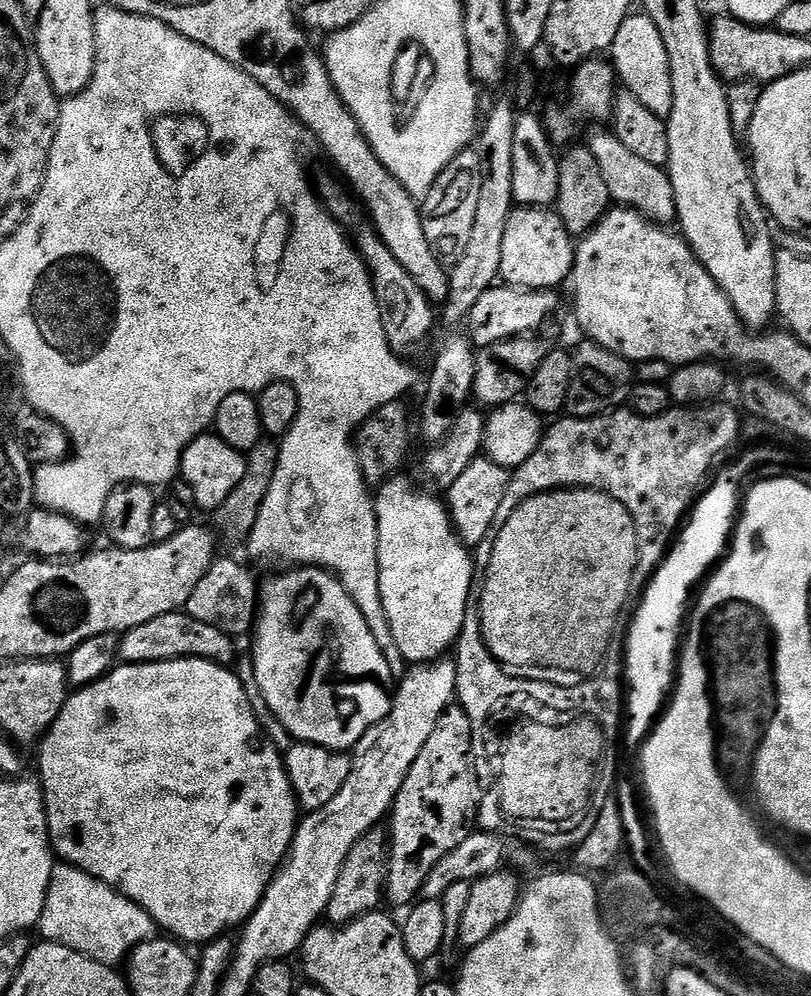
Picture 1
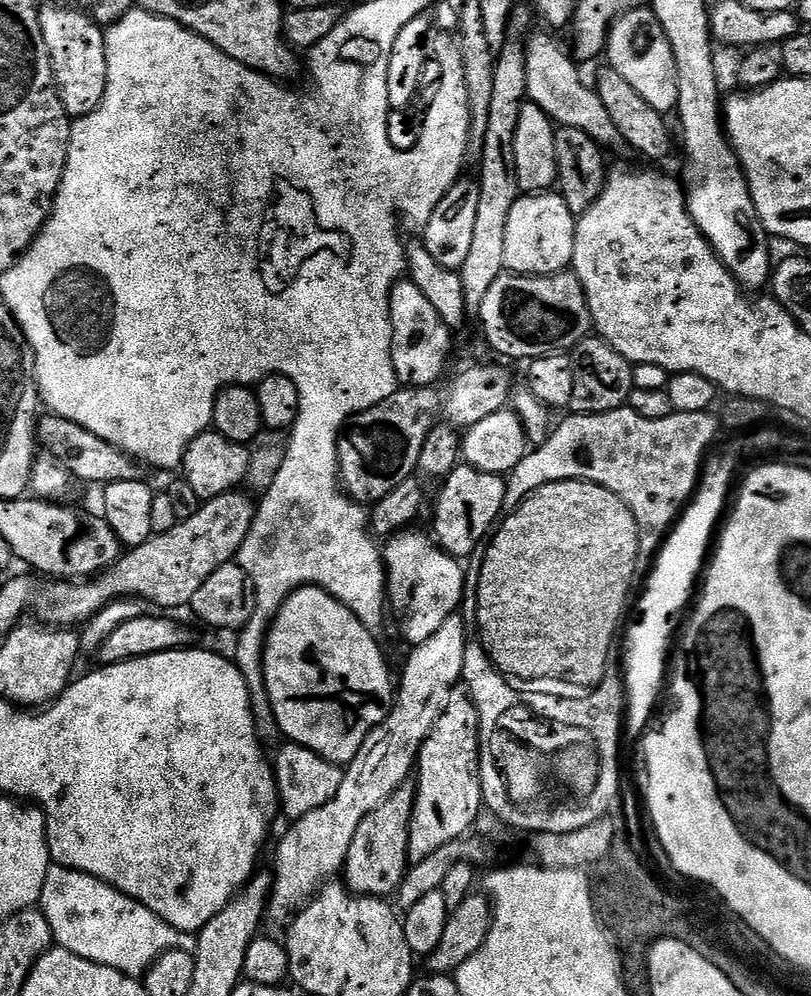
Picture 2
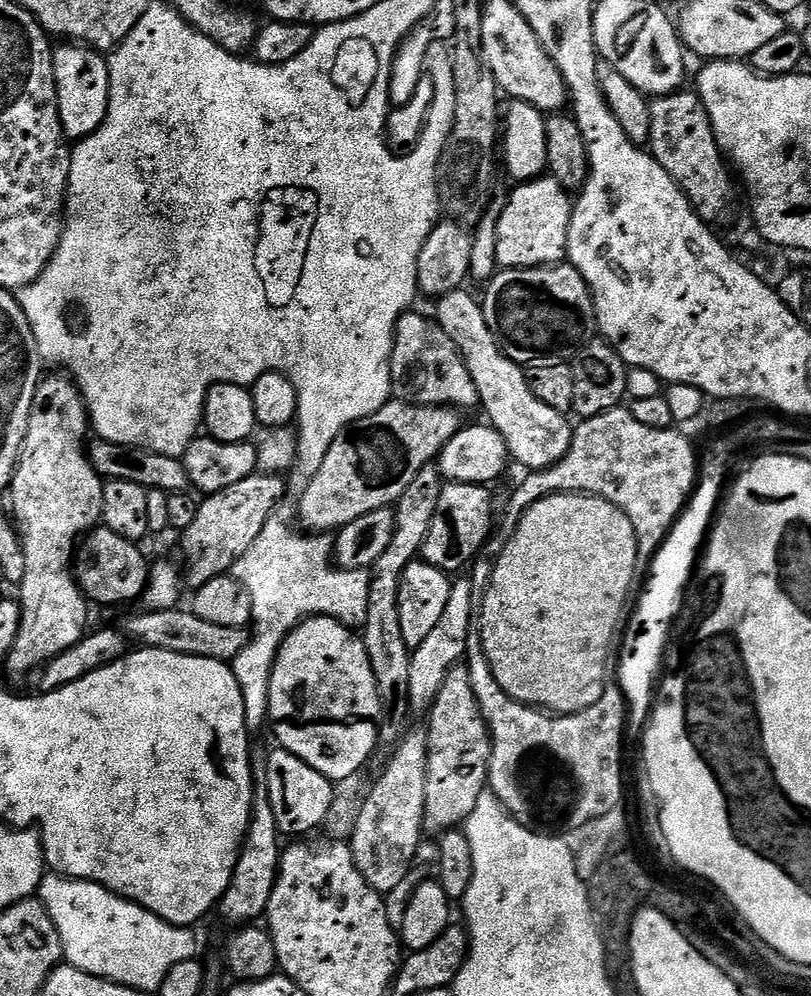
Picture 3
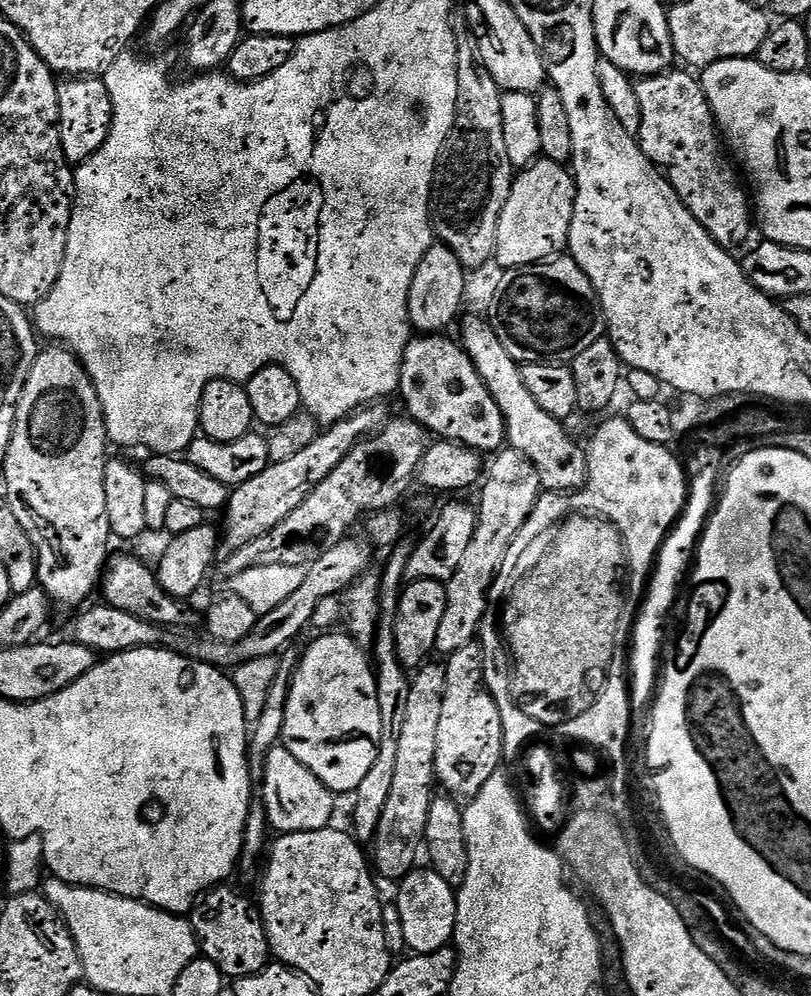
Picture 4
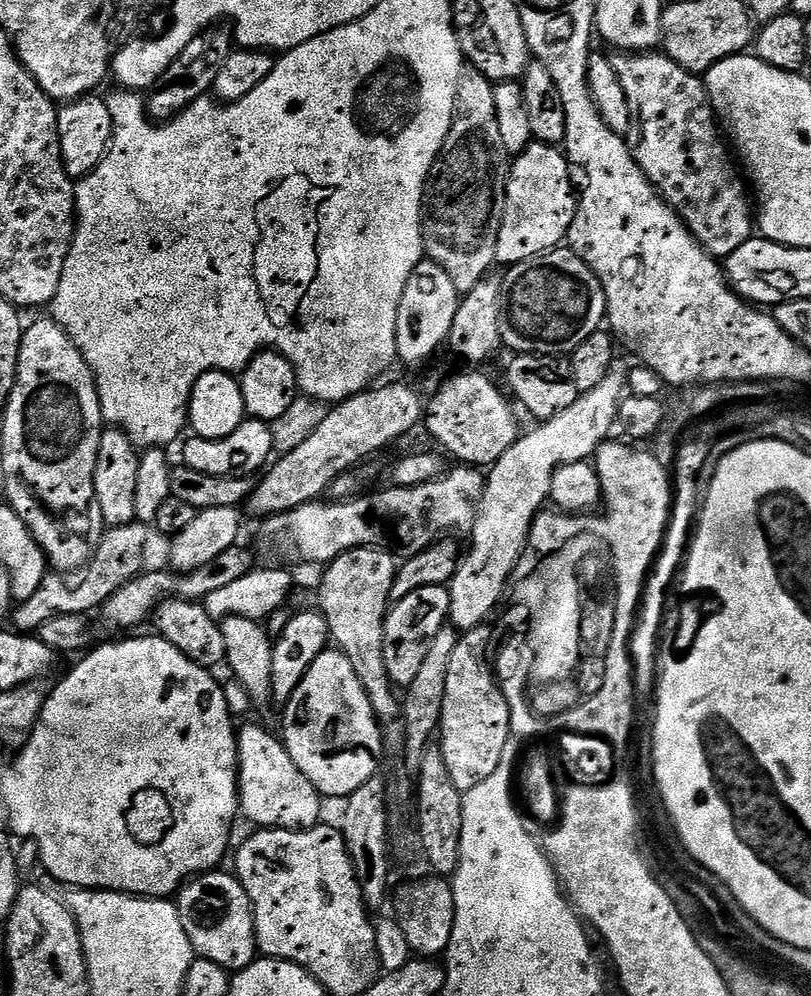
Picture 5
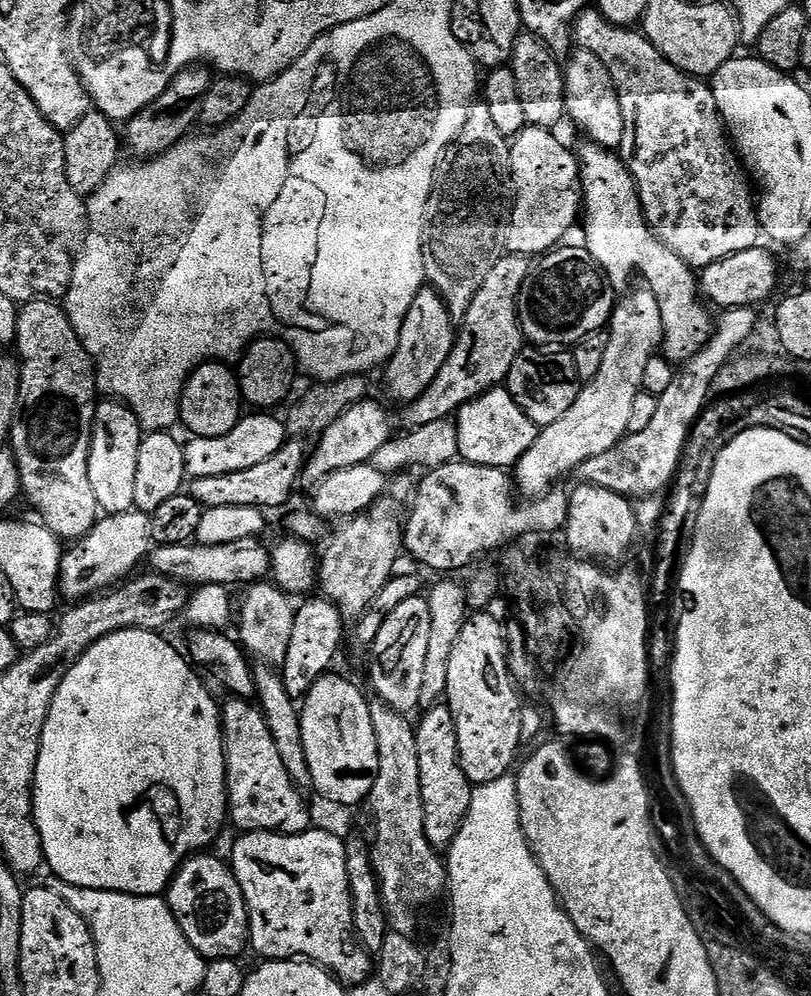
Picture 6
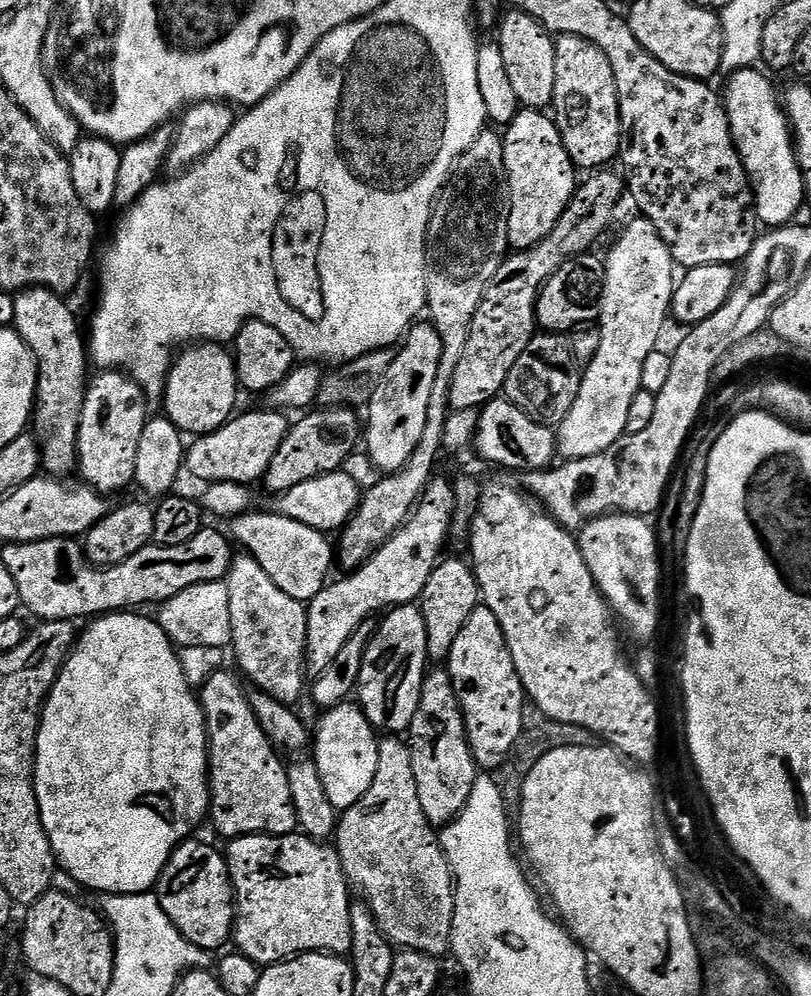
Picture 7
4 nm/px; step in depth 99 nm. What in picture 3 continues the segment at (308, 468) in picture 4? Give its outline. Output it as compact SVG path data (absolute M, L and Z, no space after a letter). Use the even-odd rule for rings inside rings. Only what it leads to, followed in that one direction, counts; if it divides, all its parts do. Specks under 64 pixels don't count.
M253 474L226 486L226 490L205 495L199 501L198 518L184 531L184 560L186 565L186 584L189 589L201 588L214 578L231 573L234 562L254 546L254 538L262 534L262 526L272 513L281 507L284 484L280 476ZM188 563L188 568L187 564Z

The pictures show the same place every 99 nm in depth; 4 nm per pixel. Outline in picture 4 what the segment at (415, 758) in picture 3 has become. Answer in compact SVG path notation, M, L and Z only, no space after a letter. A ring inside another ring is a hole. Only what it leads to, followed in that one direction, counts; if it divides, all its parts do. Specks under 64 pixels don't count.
M425 663L415 669L411 677L410 695L406 701L406 719L402 722L398 755L394 761L394 782L390 785L390 798L386 798L386 810L382 810L382 818L378 822L376 839L370 844L370 856L374 861L375 871L379 875L381 872L386 879L393 882L403 880L417 867L416 855L419 852L421 855L422 852L426 818L430 814L430 802L438 784L438 725L442 718L442 698L446 698L446 670L443 663L432 663Z

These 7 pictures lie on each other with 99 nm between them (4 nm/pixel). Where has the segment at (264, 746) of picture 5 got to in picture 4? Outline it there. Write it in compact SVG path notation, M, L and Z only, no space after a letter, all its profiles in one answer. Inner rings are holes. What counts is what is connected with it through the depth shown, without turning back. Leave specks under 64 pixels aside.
M277 746L268 751L264 758L262 787L268 822L277 833L313 832L333 823L337 797L309 768L302 766L302 762L298 762L288 748Z

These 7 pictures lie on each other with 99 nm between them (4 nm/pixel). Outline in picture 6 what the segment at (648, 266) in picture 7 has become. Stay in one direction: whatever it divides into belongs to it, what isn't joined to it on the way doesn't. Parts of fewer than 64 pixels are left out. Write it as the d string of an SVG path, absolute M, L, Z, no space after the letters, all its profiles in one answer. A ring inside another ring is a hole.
M647 290L629 291L624 301L617 303L612 310L612 319L607 325L608 345L606 346L606 362L602 362L602 370L592 380L581 387L578 398L558 422L543 425L537 431L534 446L522 454L522 458L514 466L514 484L521 497L542 496L553 487L555 480L563 478L567 472L575 473L582 462L586 462L594 454L606 454L613 446L623 440L630 426L630 413L634 407L634 398L643 389L642 370L646 362L661 347L664 327L662 316L658 310L658 302L654 294Z

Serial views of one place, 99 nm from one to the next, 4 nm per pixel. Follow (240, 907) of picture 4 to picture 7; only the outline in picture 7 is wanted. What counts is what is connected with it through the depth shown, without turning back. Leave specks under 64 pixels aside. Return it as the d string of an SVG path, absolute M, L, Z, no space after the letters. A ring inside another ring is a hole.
M189 838L176 847L166 862L154 889L166 918L194 946L215 953L231 941L236 926L236 893L232 891L232 876L228 873L225 853L212 844Z

